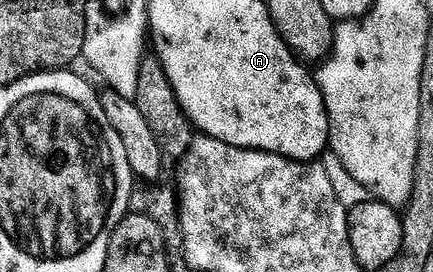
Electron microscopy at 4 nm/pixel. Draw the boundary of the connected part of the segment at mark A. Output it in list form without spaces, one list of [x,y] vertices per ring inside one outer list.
[[[276,32],[274,35],[191,35],[191,63],[167,63],[163,71],[171,71],[169,79],[175,79],[171,86],[175,91],[179,108],[192,124],[199,126],[202,134],[213,137],[217,141],[225,141],[234,147],[247,147],[251,151],[268,151],[274,155],[283,155],[286,159],[295,159],[298,163],[310,163],[320,158],[322,151],[329,147],[329,132],[327,110],[323,104],[323,94],[319,92],[318,82],[307,76],[308,68],[292,55],[291,51],[283,44],[283,39]]]

